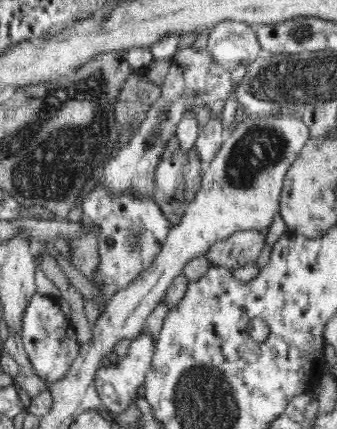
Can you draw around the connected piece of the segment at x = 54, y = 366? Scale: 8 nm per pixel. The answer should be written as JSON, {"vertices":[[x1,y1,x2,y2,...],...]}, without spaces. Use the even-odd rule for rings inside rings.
{"vertices":[[37,292,32,295,32,298,28,301,24,309,21,324,21,339,24,343,25,354,27,354,34,372,48,382,60,380,67,373,73,360,79,355,81,345,76,340,76,333,74,332,71,321,64,317,58,303,56,303,56,299,50,296,40,295]]}

